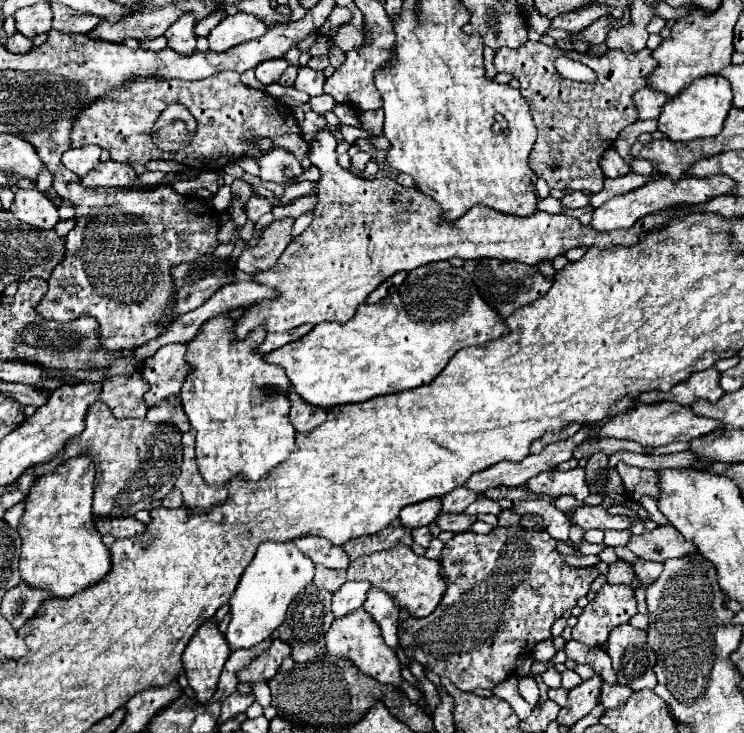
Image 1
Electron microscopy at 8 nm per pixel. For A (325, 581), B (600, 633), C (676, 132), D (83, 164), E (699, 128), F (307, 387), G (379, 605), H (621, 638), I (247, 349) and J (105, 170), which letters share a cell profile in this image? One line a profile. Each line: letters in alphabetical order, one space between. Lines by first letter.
A
B
C E
D
F
G
H
I
J

